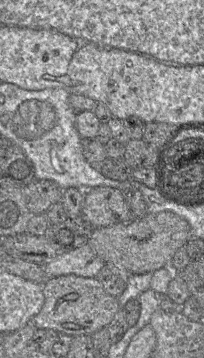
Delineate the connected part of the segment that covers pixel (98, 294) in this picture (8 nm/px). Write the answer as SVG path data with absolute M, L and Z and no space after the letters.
M73 274L48 278L43 284L45 302L41 311L31 319L36 329L50 329L72 337L93 335L106 328L120 310L119 299L108 294L97 277Z

